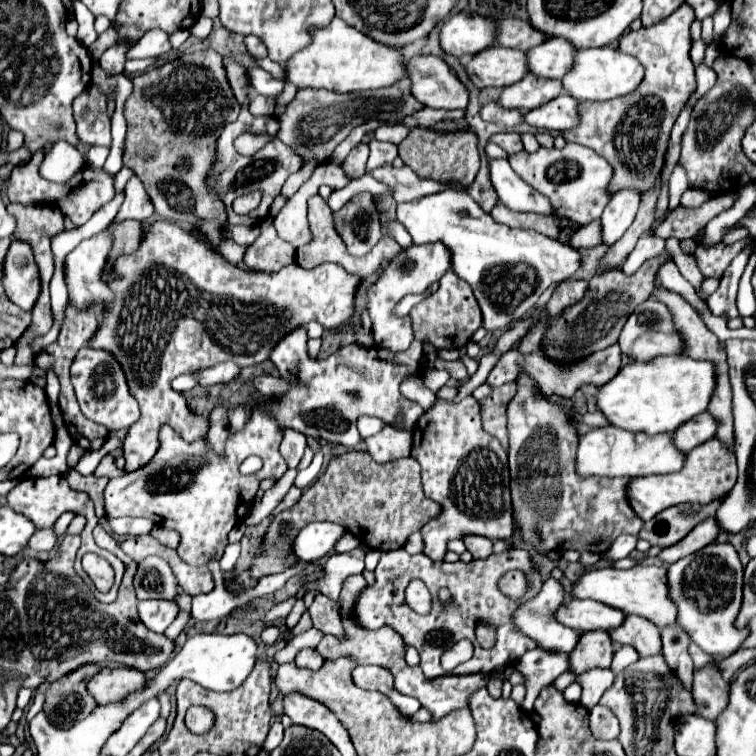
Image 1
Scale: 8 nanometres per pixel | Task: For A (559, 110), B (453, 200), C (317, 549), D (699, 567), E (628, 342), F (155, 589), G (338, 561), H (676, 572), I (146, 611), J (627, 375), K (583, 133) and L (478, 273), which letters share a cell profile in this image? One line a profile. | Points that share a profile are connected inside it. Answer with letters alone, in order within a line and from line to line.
A
B L
C
D H
E
F
G
I
J
K

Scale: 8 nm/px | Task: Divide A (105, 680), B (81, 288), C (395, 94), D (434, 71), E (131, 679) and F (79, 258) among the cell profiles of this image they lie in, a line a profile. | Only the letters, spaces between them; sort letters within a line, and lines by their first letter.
A E
B F
C
D

